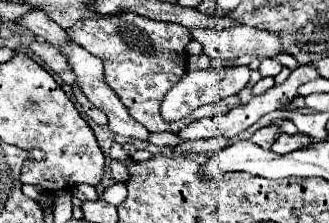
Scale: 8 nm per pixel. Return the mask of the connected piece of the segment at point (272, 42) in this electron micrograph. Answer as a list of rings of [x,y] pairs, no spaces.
[[[248,25],[228,29],[190,29],[190,37],[202,43],[204,53],[212,59],[236,59],[244,53],[256,53],[262,59],[284,53],[276,35],[256,31]]]

